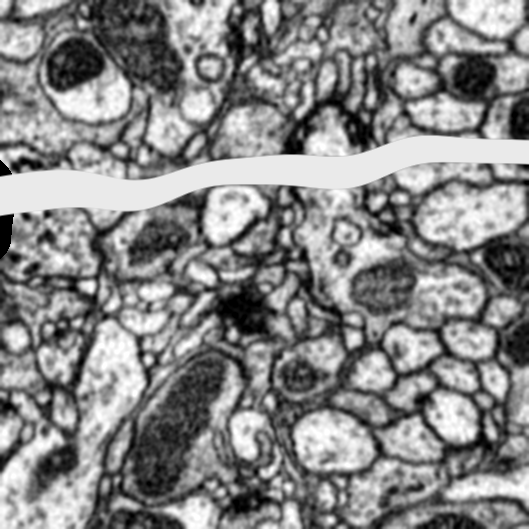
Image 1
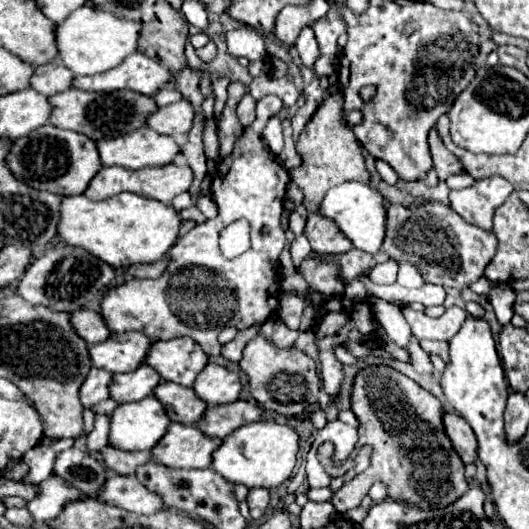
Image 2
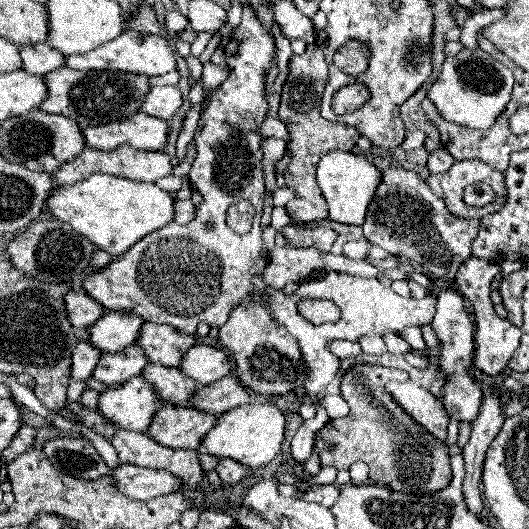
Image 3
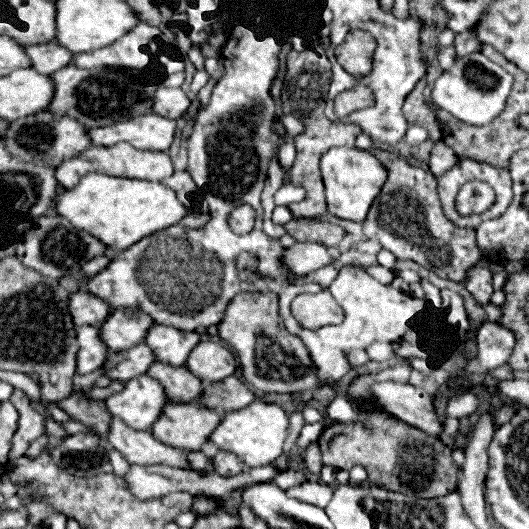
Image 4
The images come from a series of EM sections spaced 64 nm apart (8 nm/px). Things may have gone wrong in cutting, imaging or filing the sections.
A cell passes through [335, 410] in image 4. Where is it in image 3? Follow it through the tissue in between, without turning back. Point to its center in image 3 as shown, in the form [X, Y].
[337, 407]

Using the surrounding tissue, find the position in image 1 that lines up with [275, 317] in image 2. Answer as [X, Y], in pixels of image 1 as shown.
[307, 307]

